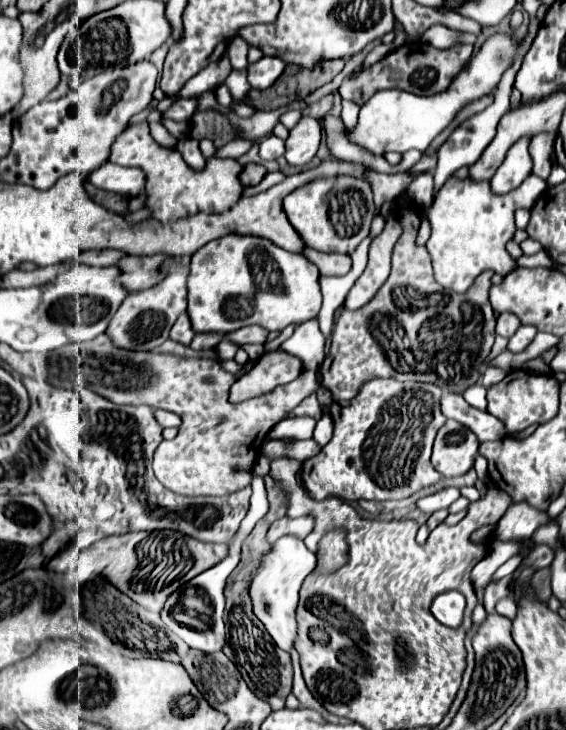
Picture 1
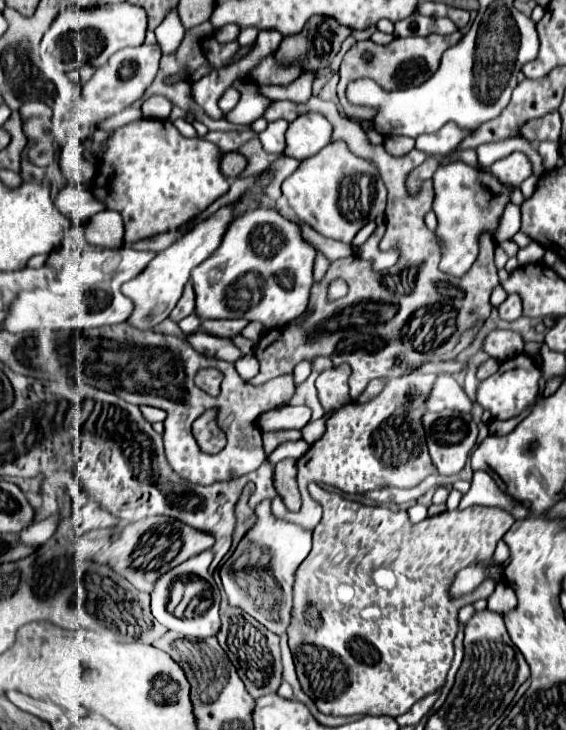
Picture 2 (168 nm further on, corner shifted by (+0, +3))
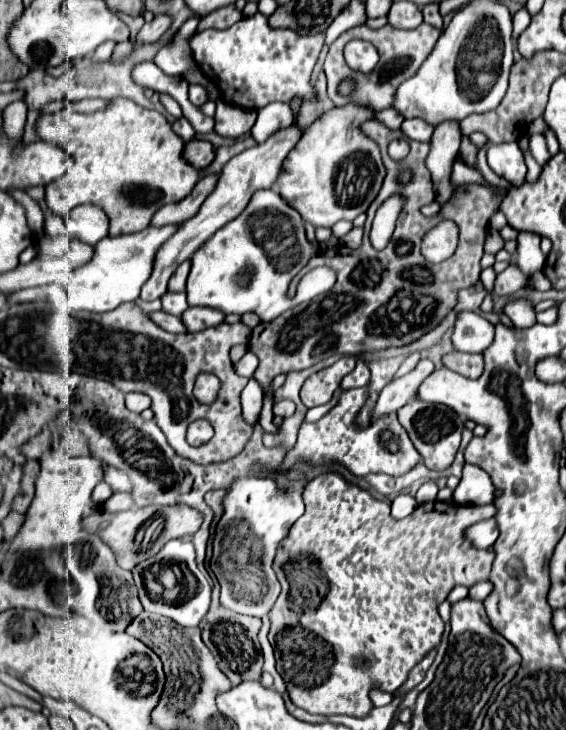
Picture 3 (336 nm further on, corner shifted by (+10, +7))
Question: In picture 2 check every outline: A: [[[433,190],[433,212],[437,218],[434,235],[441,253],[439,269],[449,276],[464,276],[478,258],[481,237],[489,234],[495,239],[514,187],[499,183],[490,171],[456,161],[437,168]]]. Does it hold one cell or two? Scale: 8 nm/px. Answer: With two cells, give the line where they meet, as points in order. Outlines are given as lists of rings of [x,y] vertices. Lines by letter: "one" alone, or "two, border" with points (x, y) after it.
A: one

